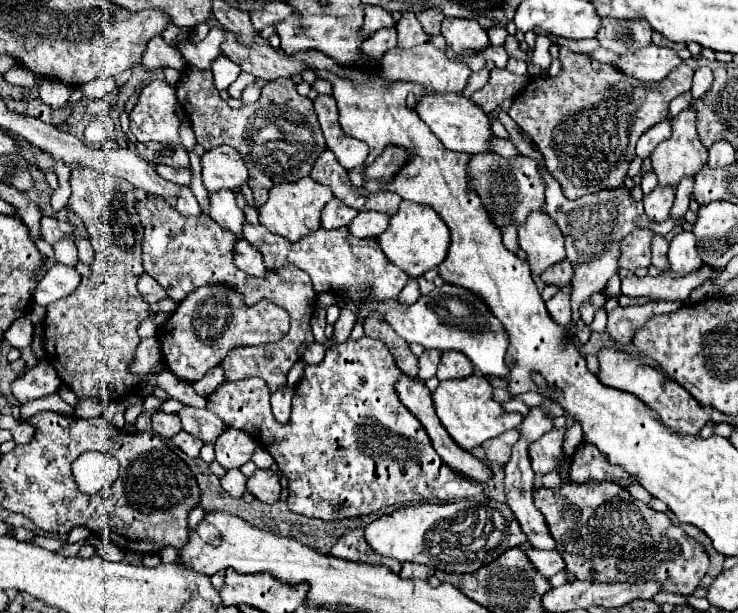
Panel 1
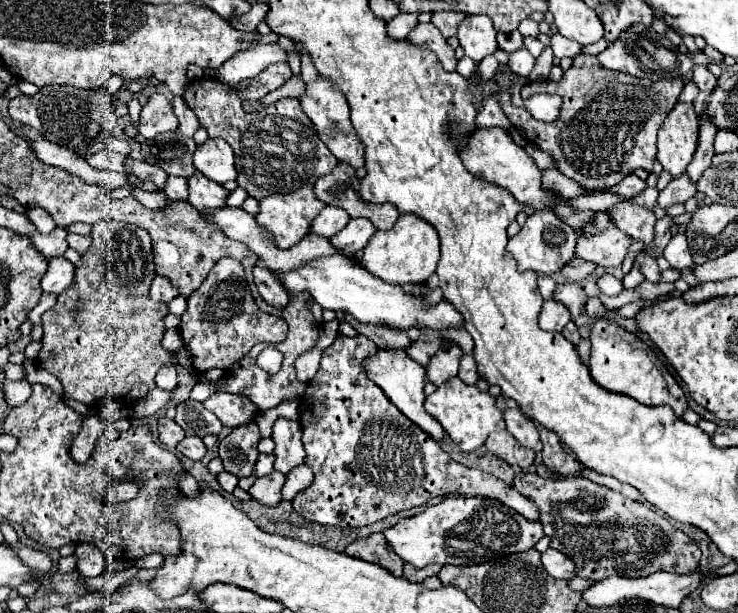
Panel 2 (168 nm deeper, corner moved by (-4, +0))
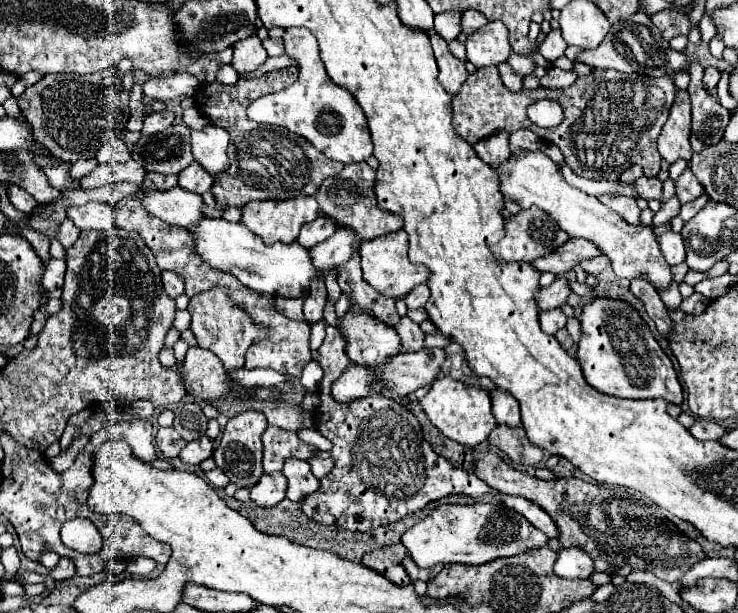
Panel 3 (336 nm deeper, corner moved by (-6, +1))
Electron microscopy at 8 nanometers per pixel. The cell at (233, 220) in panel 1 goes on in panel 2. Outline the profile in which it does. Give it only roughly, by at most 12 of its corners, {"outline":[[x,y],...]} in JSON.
{"outline":[[199,171],[189,203],[203,215],[225,207],[229,191]]}

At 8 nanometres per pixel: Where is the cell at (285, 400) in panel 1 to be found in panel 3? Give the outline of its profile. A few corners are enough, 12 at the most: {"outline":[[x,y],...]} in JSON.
{"outline":[[287,462],[287,498],[303,502],[319,488],[307,462]]}

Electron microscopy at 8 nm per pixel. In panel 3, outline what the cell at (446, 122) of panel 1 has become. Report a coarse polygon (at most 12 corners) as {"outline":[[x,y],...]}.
{"outline":[[541,150],[497,174],[505,198],[535,204],[593,242],[617,278],[671,286],[653,230],[627,224],[567,184]]}

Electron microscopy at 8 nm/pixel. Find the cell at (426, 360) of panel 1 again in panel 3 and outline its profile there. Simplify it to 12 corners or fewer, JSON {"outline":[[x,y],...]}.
{"outline":[[407,316],[395,326],[409,352],[423,348],[423,330]]}

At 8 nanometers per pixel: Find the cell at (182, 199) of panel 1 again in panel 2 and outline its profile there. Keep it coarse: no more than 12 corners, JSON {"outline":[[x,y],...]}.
{"outline":[[169,177],[163,191],[169,199],[189,199],[185,177]]}

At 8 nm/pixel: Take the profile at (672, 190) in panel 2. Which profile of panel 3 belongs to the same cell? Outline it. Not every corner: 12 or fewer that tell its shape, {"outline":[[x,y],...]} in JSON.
{"outline":[[689,168],[675,182],[681,204],[705,192]]}

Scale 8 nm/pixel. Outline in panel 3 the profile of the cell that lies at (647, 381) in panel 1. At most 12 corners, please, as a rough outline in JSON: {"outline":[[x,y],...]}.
{"outline":[[631,304],[581,308],[595,390],[683,402],[673,362]]}

